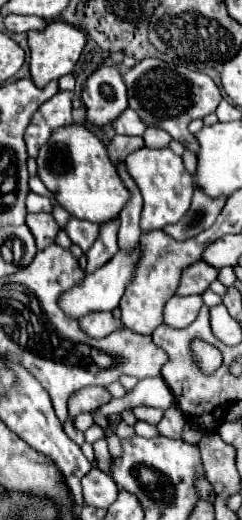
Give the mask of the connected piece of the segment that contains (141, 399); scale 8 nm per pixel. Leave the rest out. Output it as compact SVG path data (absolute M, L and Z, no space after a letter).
M147 378L141 380L131 392L127 392L125 398L113 398L111 402L107 402L105 406L97 408L95 412L99 412L101 416L109 416L113 412L123 412L135 406L157 406L167 410L171 404L175 404L175 396L169 390L167 382L163 378Z

